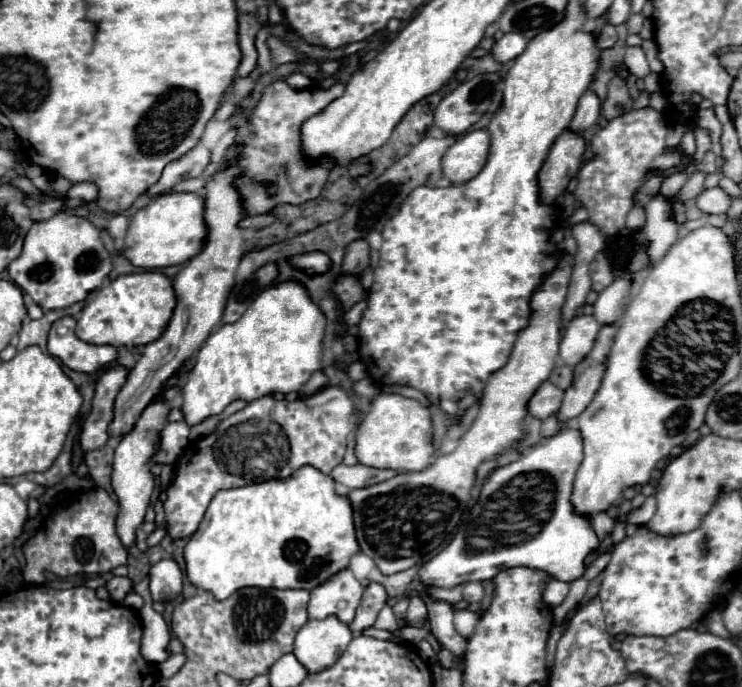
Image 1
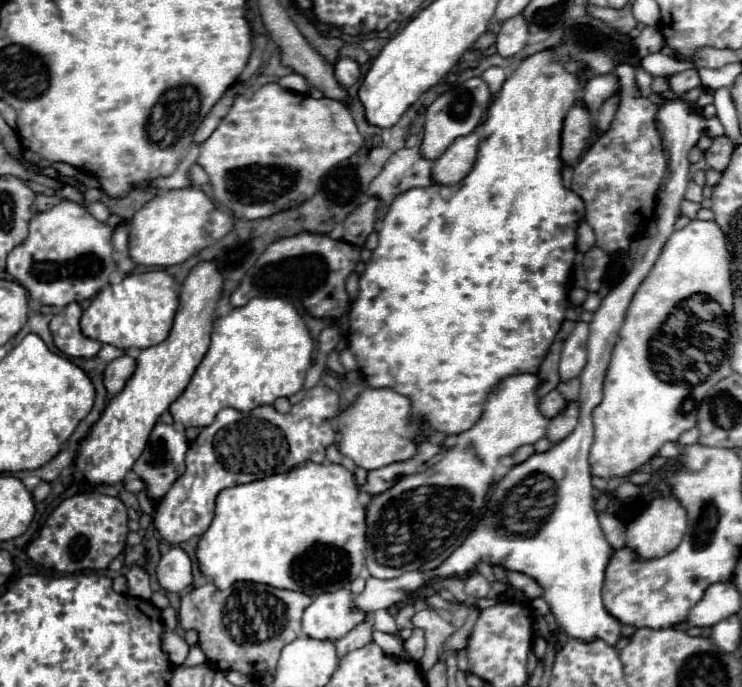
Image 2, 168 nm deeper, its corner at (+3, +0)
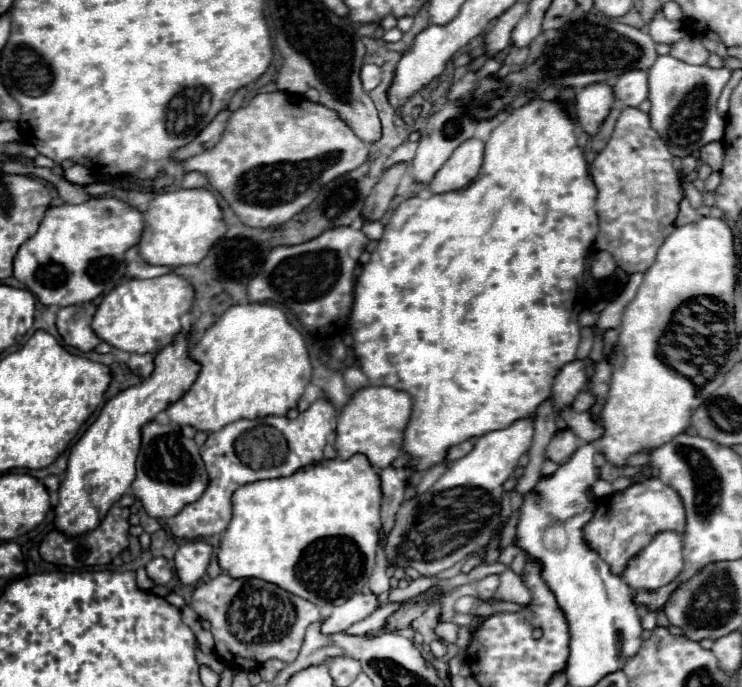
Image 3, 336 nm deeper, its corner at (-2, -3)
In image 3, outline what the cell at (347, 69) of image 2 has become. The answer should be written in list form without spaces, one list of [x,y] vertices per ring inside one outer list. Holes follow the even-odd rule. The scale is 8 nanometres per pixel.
[[[364,64],[362,74],[360,74],[362,84],[364,84],[364,90],[366,90],[366,92],[374,90],[374,88],[380,84],[380,76],[382,76],[382,70],[380,70],[376,64]]]

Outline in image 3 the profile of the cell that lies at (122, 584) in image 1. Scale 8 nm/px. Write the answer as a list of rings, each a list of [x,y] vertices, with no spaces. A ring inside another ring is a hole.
[[[152,558],[146,566],[148,570],[148,576],[160,586],[160,584],[168,584],[170,578],[174,576],[174,568],[172,568],[172,562],[166,560],[166,558]]]

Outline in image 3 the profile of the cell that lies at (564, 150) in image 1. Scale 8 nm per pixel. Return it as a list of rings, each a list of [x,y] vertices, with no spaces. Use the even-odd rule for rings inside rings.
[[[596,82],[584,86],[576,94],[576,114],[584,132],[588,132],[590,136],[596,134],[614,104],[616,96],[608,82]]]

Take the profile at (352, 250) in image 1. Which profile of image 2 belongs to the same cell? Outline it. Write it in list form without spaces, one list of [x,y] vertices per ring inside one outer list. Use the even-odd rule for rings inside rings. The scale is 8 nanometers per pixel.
[[[367,199],[363,205],[359,205],[353,213],[347,215],[345,219],[345,235],[343,241],[355,247],[363,247],[365,239],[373,233],[375,229],[375,213],[377,213],[379,201]]]

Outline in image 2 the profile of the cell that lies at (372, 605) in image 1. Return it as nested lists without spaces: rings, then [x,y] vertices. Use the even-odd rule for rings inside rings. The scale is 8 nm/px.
[[[365,613],[365,619],[335,643],[337,655],[343,657],[343,653],[349,653],[351,649],[367,645],[371,641],[371,633],[373,633],[373,619],[371,619],[371,613]]]

